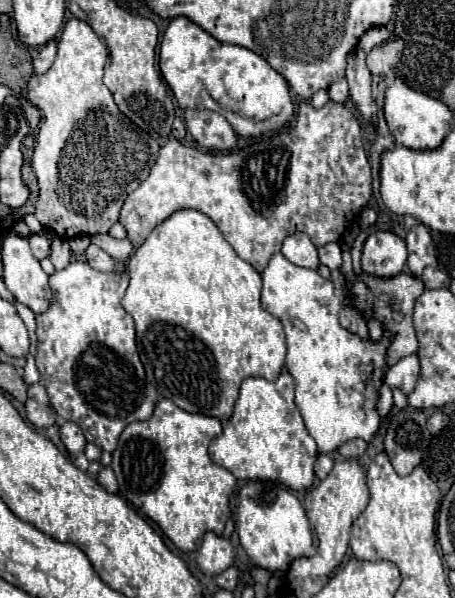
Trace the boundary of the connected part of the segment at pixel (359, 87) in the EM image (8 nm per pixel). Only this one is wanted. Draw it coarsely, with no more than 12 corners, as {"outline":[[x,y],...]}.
{"outline":[[366,52],[348,56],[350,98],[364,120],[376,124]]}

